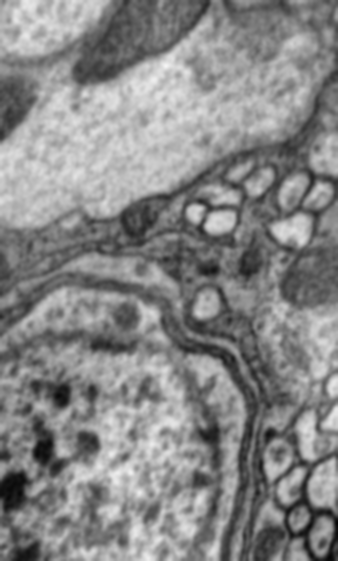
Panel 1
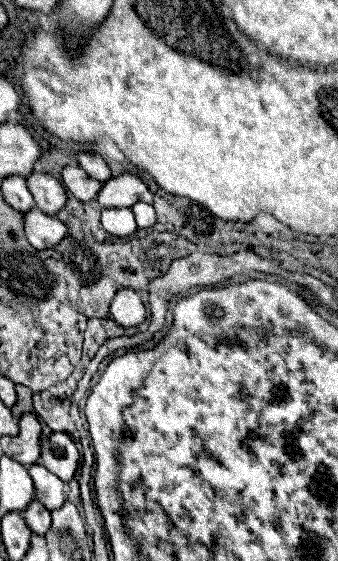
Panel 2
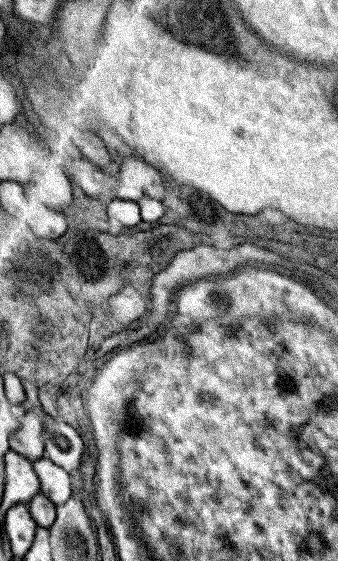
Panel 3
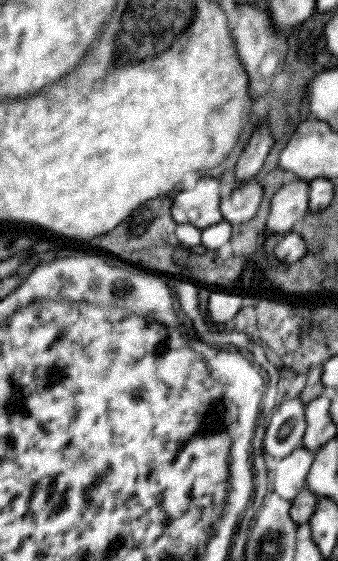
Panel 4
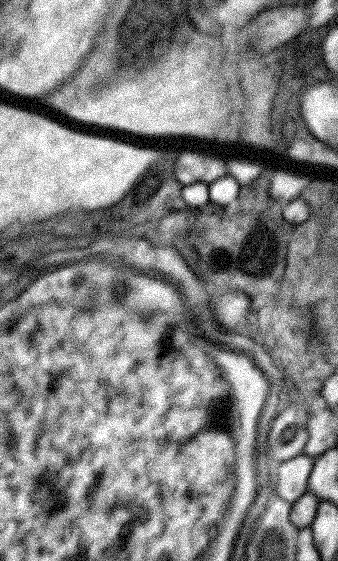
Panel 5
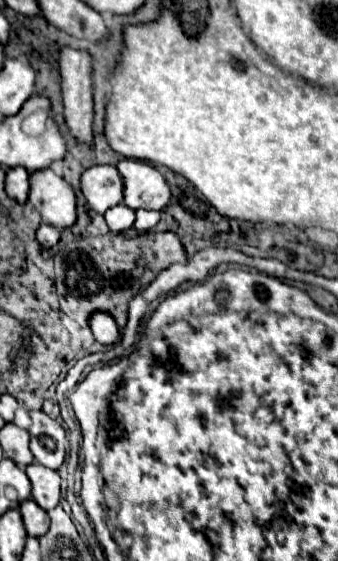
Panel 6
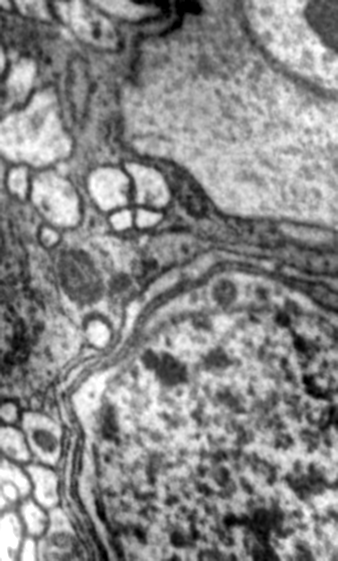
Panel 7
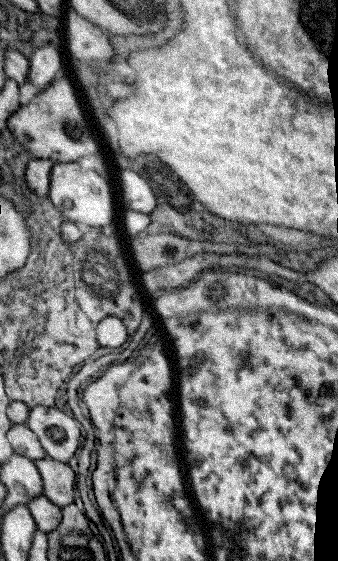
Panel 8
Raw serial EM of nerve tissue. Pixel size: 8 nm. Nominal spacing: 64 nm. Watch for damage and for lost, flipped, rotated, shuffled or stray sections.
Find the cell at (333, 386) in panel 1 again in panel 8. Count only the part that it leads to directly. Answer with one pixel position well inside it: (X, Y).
(18, 412)

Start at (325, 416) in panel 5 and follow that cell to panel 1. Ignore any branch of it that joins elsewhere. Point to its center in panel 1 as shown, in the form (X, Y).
(311, 445)

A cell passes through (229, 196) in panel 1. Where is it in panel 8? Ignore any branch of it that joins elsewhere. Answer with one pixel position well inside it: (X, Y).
(133, 195)

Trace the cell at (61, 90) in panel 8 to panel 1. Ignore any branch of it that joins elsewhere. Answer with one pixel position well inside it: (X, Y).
(331, 156)

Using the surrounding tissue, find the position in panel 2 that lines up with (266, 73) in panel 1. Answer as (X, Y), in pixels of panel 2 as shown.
(71, 73)

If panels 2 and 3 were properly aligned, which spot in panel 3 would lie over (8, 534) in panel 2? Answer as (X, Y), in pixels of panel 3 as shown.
(13, 527)

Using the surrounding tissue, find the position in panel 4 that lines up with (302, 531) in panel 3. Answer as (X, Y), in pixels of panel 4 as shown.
(41, 534)

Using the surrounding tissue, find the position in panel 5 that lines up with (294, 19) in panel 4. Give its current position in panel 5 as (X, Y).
(291, 32)

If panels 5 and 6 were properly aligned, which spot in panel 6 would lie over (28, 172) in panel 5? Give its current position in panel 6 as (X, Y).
(311, 183)

